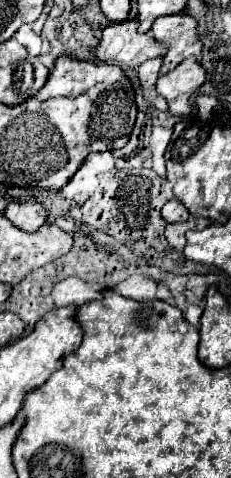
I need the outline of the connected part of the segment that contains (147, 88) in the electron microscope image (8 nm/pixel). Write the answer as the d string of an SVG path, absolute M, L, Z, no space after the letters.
M154 58L154 60L148 60L144 62L140 68L138 68L138 80L140 80L140 88L142 88L142 94L146 98L148 104L154 104L156 110L160 112L166 112L168 110L168 104L164 102L162 96L156 94L156 78L158 78L158 72L160 72L160 66L162 66L162 58Z

